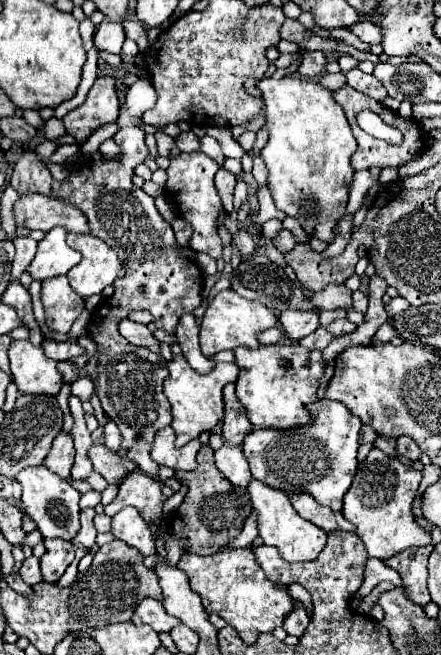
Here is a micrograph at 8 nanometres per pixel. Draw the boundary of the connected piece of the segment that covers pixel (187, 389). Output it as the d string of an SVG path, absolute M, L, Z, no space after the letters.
M183 354L173 356L173 360L167 364L167 368L169 368L169 376L163 382L163 392L171 404L171 414L173 414L171 428L177 434L175 444L183 446L189 440L197 438L201 432L211 430L223 418L223 388L225 388L225 384L237 380L239 368L235 362L229 362L229 364L221 362L211 372L199 374L197 370L191 370L191 366Z

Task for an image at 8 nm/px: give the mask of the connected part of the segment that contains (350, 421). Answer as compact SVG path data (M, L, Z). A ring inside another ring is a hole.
M327 398L307 404L307 410L311 414L311 422L305 426L291 430L257 428L249 432L243 440L243 452L255 480L287 494L309 494L321 506L341 512L343 496L349 490L357 470L361 420L341 402Z

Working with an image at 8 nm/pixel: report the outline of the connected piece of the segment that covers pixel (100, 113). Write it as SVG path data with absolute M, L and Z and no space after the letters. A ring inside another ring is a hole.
M101 78L89 90L87 100L63 118L63 124L67 132L77 138L77 142L85 142L97 126L101 126L103 122L115 122L117 116L119 100L115 84L107 78Z

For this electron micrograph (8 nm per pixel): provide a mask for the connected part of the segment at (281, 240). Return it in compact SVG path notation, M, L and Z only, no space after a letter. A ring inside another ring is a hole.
M281 230L281 232L273 238L273 244L275 244L281 252L287 252L289 248L295 246L295 236L293 236L289 230Z

